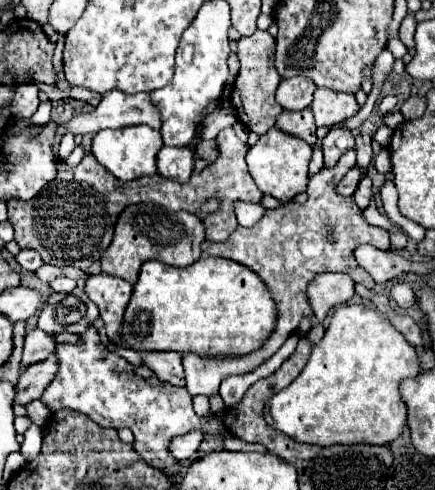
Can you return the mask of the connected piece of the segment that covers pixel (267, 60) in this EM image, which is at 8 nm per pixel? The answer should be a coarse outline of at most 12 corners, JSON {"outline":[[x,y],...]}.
{"outline":[[256,30],[236,42],[232,90],[238,120],[266,134],[282,112],[274,38]]}

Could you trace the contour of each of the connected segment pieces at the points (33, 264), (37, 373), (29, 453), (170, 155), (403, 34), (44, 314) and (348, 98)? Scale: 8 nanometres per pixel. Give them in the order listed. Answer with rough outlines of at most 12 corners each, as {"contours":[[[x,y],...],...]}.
{"contours":[[[20,250],[16,262],[36,272],[44,262],[36,250]],[[58,356],[20,372],[14,404],[38,400],[58,372]],[[36,424],[24,432],[22,456],[30,462],[40,454],[42,430]],[[164,146],[158,152],[158,172],[184,182],[192,174],[190,148]],[[408,14],[400,24],[400,40],[412,48],[416,18]],[[50,294],[38,316],[48,334],[82,334],[86,304]],[[314,92],[316,126],[340,124],[360,110],[354,94]]]}

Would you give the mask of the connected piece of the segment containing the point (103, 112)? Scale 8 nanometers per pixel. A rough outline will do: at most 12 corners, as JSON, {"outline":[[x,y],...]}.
{"outline":[[106,92],[90,114],[74,116],[60,132],[96,134],[104,128],[148,124],[160,112],[148,92]]}

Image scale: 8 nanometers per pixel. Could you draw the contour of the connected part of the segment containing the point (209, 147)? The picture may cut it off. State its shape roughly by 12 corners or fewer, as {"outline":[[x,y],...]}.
{"outline":[[202,140],[196,148],[202,160],[218,158],[216,140]]}

